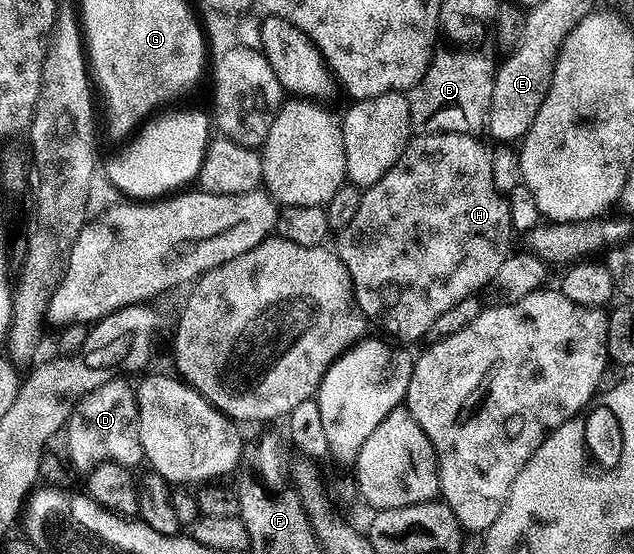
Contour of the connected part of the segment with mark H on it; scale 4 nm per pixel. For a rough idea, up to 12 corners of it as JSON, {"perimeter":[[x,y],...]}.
{"perimeter":[[469,134],[412,137],[333,249],[411,344],[512,253]]}

